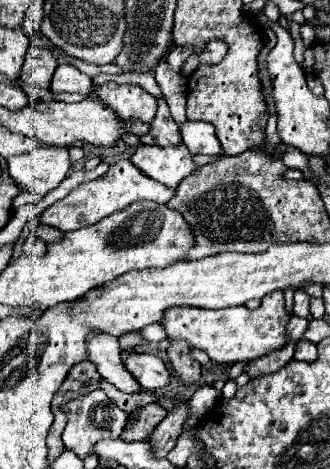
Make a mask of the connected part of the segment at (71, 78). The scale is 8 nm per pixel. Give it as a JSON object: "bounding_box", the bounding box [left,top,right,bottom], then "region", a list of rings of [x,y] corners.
{"bounding_box":[50,64,92,94],"region":[[[60,64],[52,76],[50,92],[56,92],[56,94],[62,94],[62,92],[90,94],[90,84],[92,84],[92,80],[86,74],[82,74],[80,70],[76,70],[70,64]]]}

